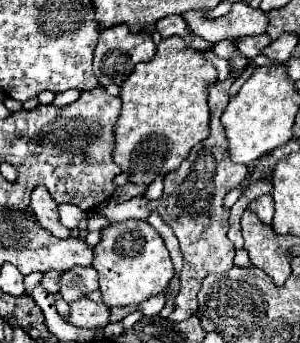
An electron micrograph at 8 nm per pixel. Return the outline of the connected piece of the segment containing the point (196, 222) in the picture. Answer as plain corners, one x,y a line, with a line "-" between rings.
230,76
224,82
216,82
208,88
208,106
212,112
210,118
210,136
192,148
190,156
164,180
164,196
160,200
148,202
148,210
154,210
162,216
162,220
172,226
174,234
180,240
180,248
184,254
184,268
180,272
180,292
174,298
174,310
168,316
172,322
182,322
190,318
198,310
196,294
202,286
202,280
210,272
228,272
234,260
234,244
228,240
228,216
230,212
222,206
222,200
228,190
236,188
242,178
246,178
248,170
244,164
234,164
228,154
228,140
224,134
224,126
220,116
228,106
228,88
234,82

